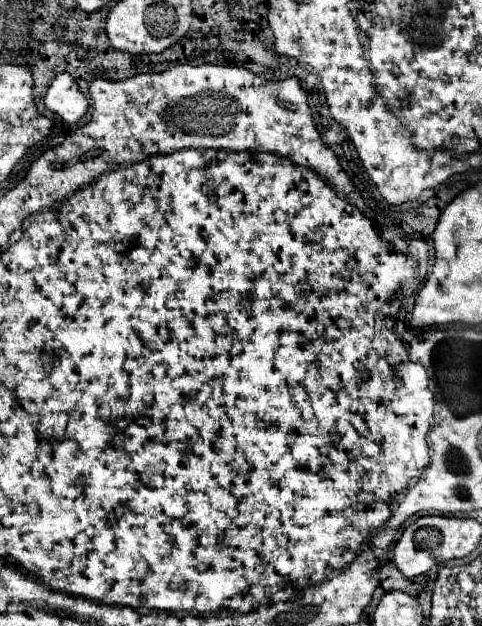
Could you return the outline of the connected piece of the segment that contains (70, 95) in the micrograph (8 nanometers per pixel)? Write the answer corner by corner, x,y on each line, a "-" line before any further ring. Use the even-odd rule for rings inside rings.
58,74
46,92
46,108
64,122
74,124
88,112
88,98
80,92
70,74

